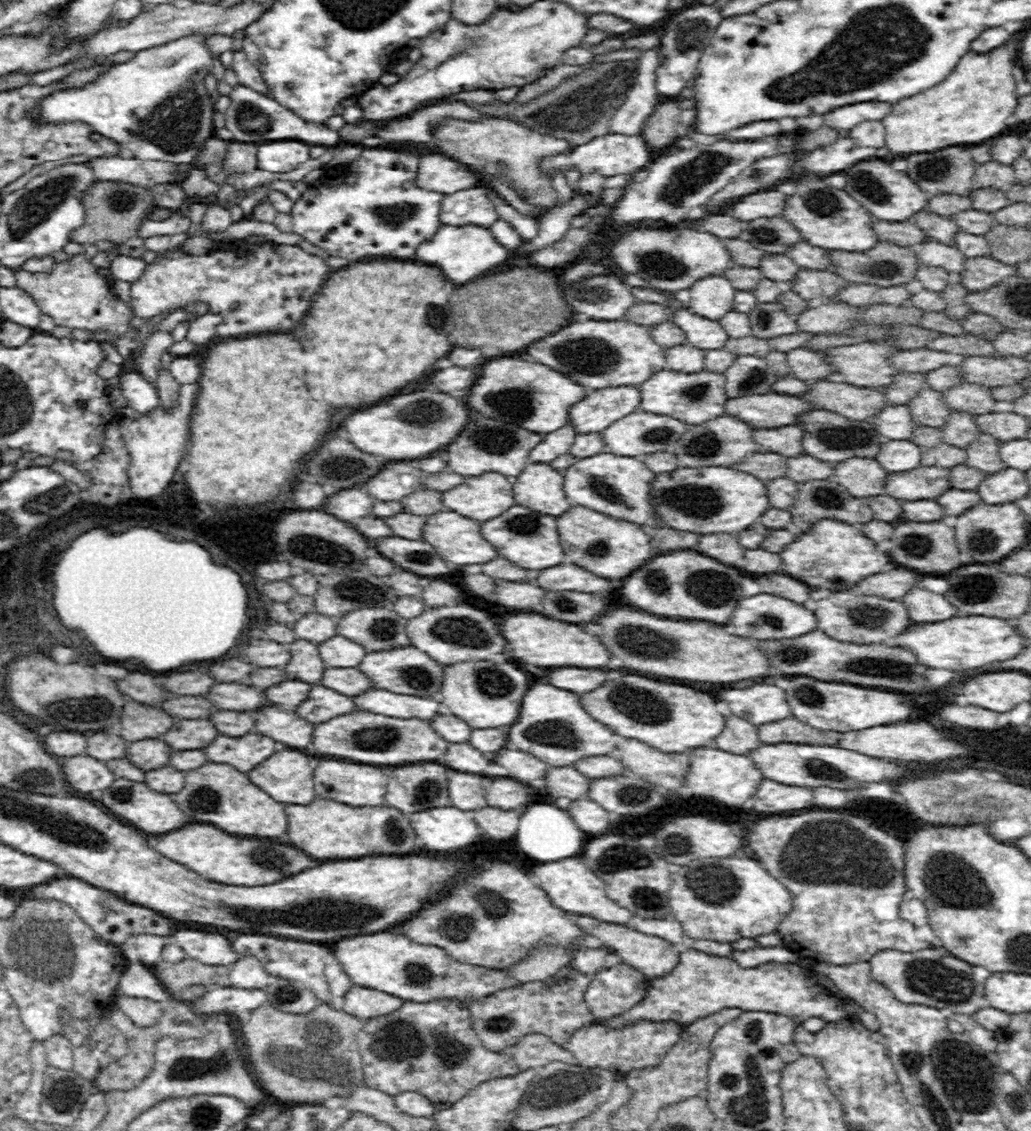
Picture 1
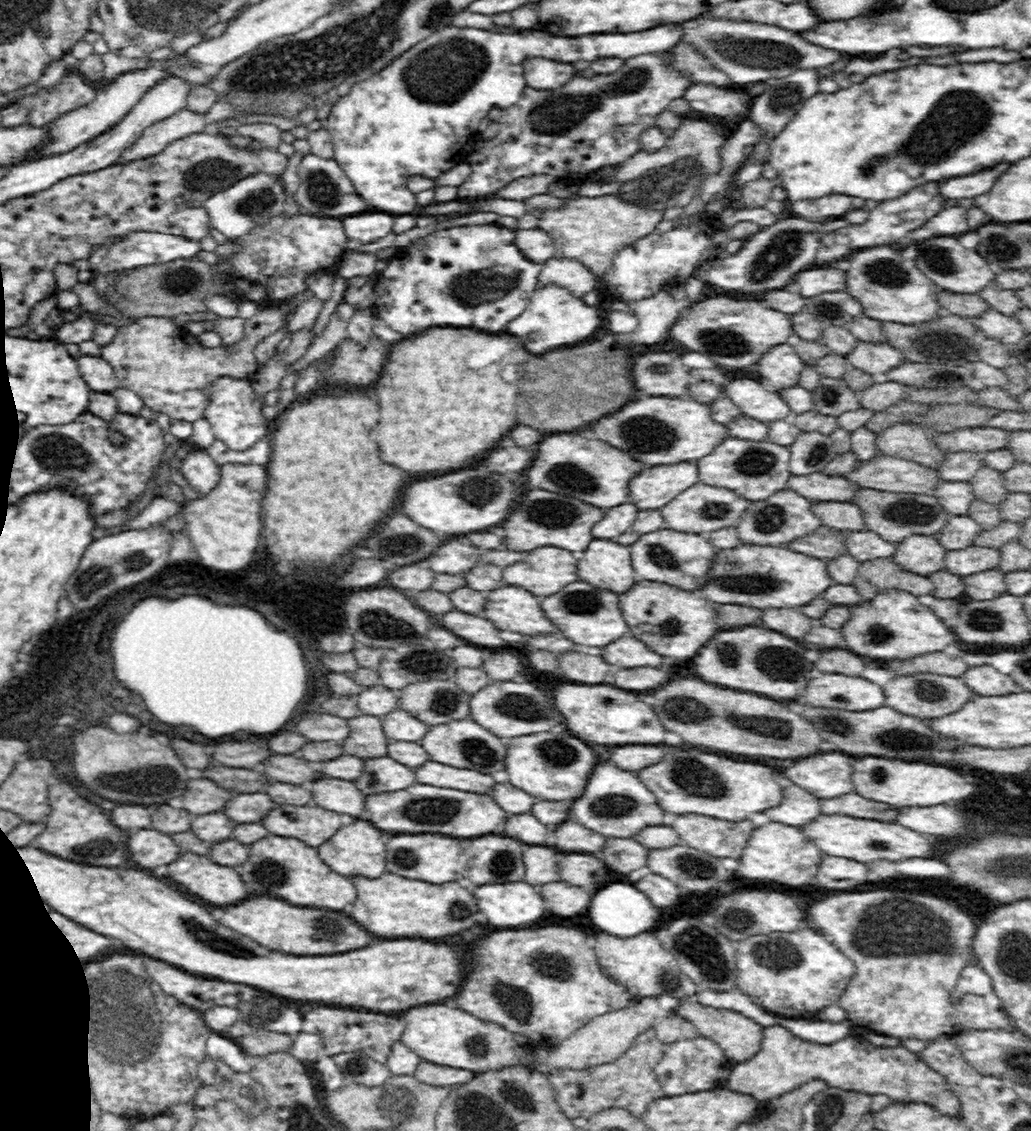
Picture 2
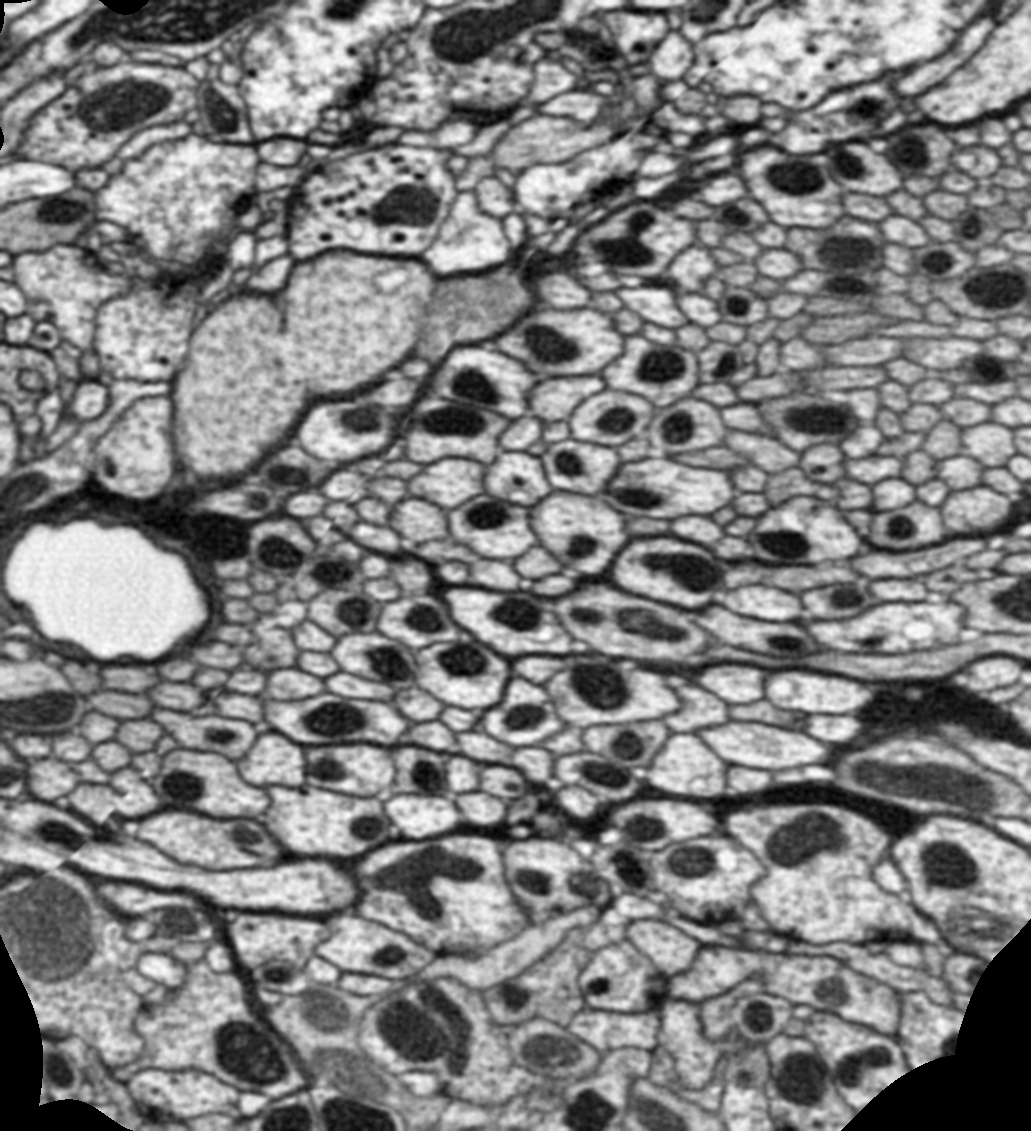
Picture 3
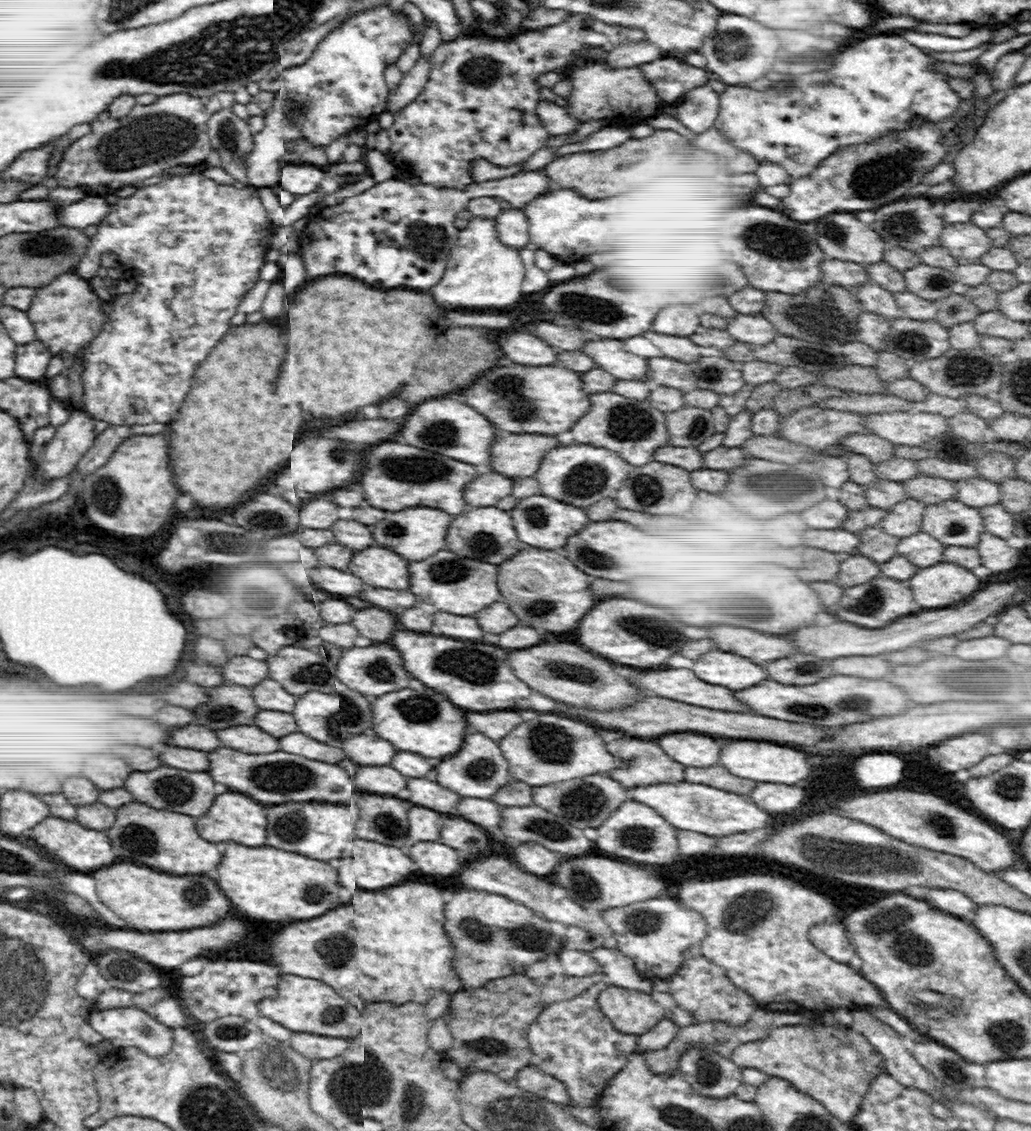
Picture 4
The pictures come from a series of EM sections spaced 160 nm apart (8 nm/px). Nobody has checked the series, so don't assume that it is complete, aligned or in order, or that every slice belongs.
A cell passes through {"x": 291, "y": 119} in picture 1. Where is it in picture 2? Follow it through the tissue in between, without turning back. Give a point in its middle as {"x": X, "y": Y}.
{"x": 324, "y": 189}

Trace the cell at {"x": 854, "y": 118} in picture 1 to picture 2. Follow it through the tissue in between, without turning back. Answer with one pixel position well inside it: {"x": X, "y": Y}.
{"x": 967, "y": 187}

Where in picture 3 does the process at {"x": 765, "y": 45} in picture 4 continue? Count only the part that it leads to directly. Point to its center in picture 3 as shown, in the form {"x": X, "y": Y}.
{"x": 715, "y": 11}

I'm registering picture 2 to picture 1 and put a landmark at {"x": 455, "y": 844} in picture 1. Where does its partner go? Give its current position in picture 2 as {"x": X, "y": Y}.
{"x": 534, "y": 922}

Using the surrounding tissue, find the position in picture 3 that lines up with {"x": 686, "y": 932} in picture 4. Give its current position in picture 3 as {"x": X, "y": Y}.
{"x": 723, "y": 863}

